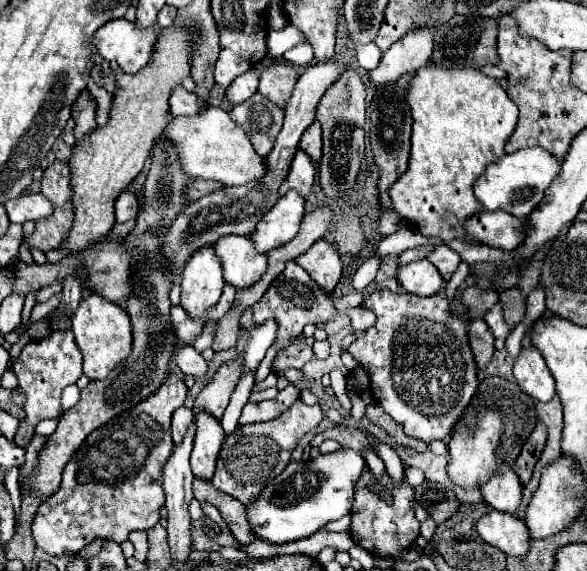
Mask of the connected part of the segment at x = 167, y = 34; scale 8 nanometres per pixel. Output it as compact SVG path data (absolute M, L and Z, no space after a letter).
M171 25L161 31L155 43L153 59L139 73L129 75L111 67L115 75L115 95L109 111L109 121L103 127L95 127L95 133L85 135L73 145L71 185L73 185L73 211L75 221L63 247L75 251L87 249L91 243L107 237L115 225L113 203L119 193L139 175L145 159L153 147L153 141L163 133L169 115L167 99L175 85L189 75L189 35L187 31Z

